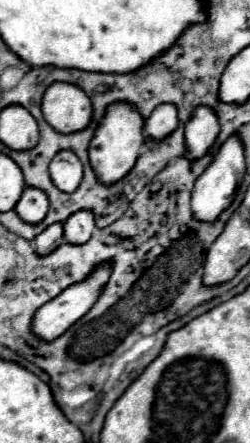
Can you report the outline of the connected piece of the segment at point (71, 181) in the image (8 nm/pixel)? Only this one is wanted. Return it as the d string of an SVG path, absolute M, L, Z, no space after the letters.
M59 151L49 165L49 175L59 191L73 193L83 179L83 165L73 151Z

